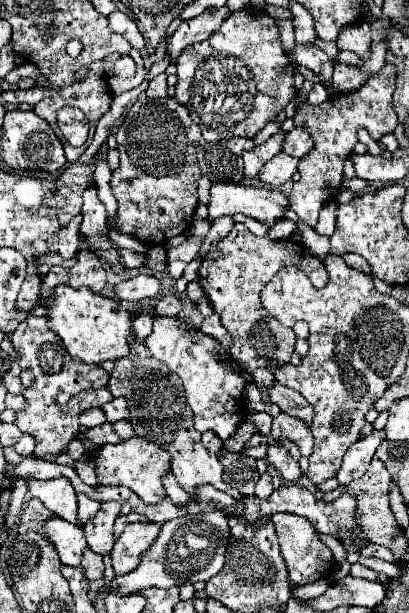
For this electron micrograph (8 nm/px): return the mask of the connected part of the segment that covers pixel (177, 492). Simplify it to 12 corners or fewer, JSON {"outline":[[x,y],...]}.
{"outline":[[168,473],[162,483],[176,507],[186,507],[190,495]]}

